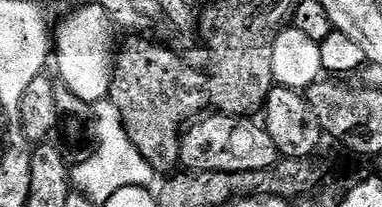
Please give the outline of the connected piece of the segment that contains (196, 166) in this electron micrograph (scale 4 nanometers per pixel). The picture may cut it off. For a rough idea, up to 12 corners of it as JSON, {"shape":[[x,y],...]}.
{"shape":[[208,113],[179,139],[184,171],[253,172],[280,161],[254,117]]}

